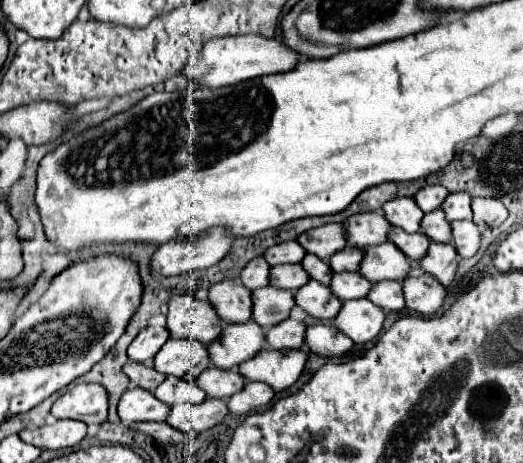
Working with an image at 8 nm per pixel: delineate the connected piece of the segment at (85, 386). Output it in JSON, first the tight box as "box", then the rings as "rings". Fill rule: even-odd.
{"box":[51,383,109,423],"rings":[[[77,383],[51,407],[57,419],[79,419],[83,423],[107,421],[109,393],[101,383]]]}

